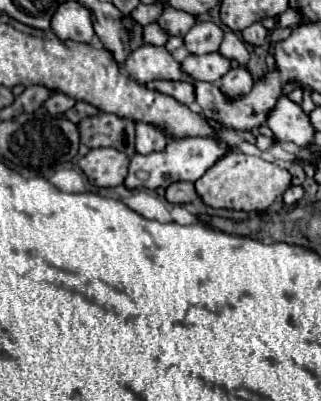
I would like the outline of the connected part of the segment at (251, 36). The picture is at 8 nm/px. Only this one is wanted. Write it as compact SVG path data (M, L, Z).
M254 22L252 26L248 26L248 28L242 30L244 42L254 44L254 46L260 46L260 44L266 40L266 36L268 36L268 30L266 30L260 22Z

